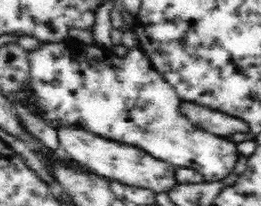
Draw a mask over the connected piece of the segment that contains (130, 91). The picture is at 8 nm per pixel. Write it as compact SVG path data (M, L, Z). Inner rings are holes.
M61 41L44 43L39 50L29 52L31 75L26 88L33 94L33 98L28 103L49 125L53 127L58 124L81 125L108 140L139 148L155 159L164 160L165 163L177 168L193 168L203 175L205 181L223 179L232 172L240 158L237 151L238 144L231 142L229 138L212 134L181 114L179 108L182 107L183 100L177 98L178 93L173 85L154 69L154 64L141 47L129 48L129 52L123 58L117 56L117 78L113 74L113 66L103 66L99 62L105 50L89 45L85 47L87 50L83 52L81 48L71 48L71 46L67 48Z

